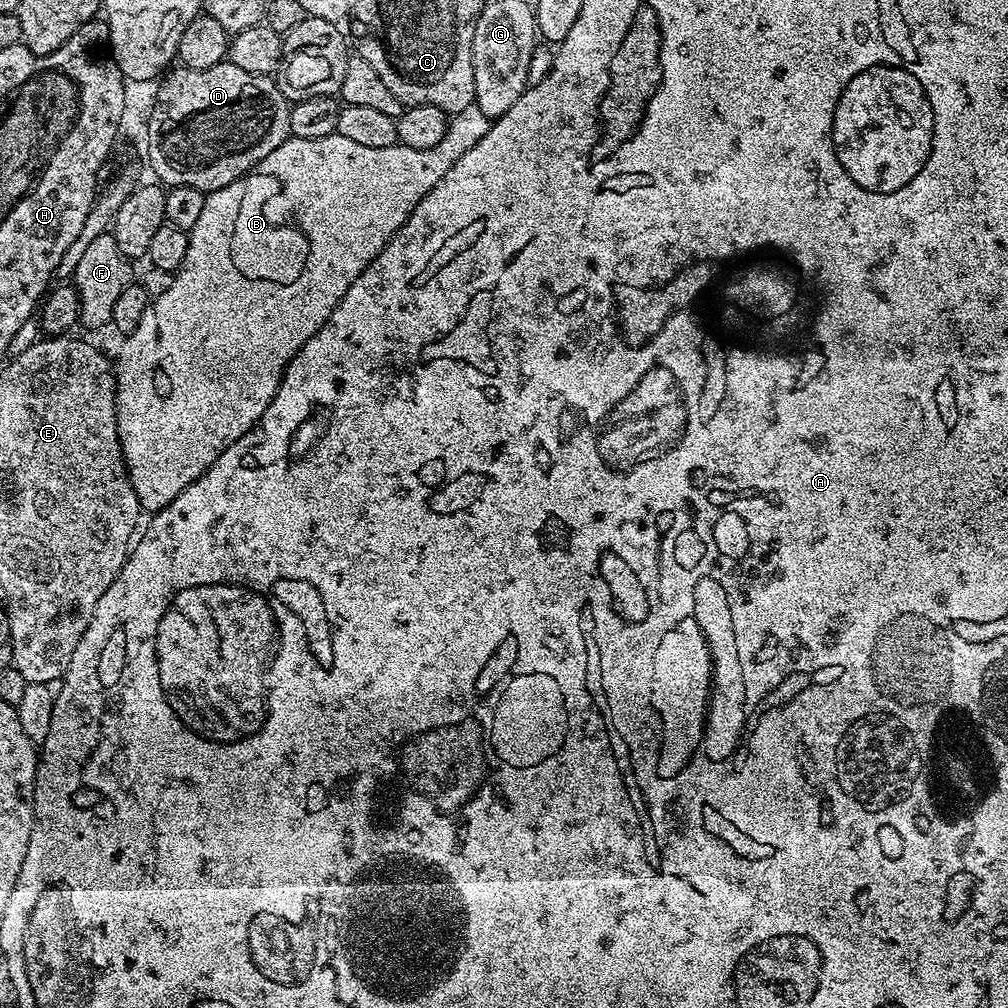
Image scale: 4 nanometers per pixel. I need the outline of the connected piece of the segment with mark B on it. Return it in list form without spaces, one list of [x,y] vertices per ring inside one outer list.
[[[475,106],[455,113],[448,121],[448,129],[438,142],[438,146],[430,146],[430,150],[414,150],[402,143],[375,148],[374,146],[361,146],[350,138],[342,138],[335,134],[326,138],[298,138],[292,136],[278,150],[266,154],[262,162],[258,162],[251,172],[242,178],[230,182],[230,186],[222,186],[222,190],[207,193],[202,206],[202,214],[198,222],[194,222],[191,232],[188,233],[188,249],[182,266],[173,275],[170,290],[166,294],[158,294],[148,301],[148,309],[144,315],[144,323],[139,324],[134,332],[127,333],[128,348],[120,352],[118,360],[118,438],[124,455],[124,465],[128,468],[128,477],[134,484],[134,494],[138,494],[141,509],[152,508],[159,510],[170,506],[186,486],[190,486],[201,476],[242,434],[262,418],[262,414],[270,406],[278,386],[284,377],[286,366],[318,334],[318,330],[328,321],[332,311],[342,302],[346,290],[354,286],[354,278],[374,262],[377,254],[390,242],[390,238],[410,218],[414,206],[442,182],[446,170],[475,146],[486,138],[490,127],[490,118],[482,114]]]

